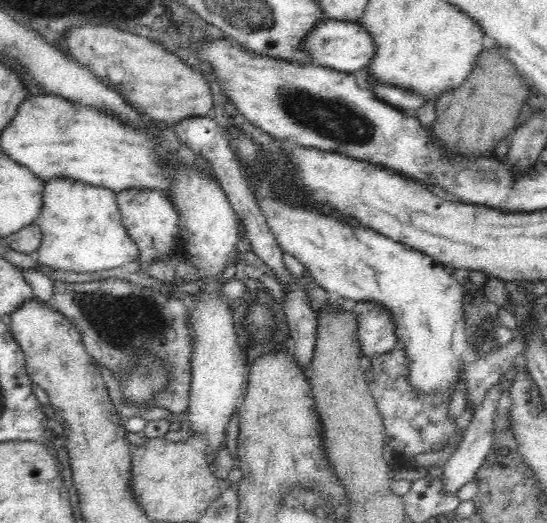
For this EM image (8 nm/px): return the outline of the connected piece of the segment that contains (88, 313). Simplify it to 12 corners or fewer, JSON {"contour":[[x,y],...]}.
{"contour":[[54,282],[51,305],[120,382],[139,351],[167,365],[145,402],[189,402],[187,307],[170,287]]}

